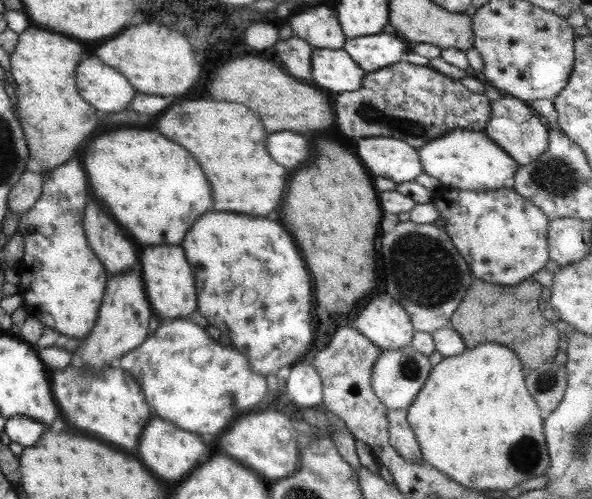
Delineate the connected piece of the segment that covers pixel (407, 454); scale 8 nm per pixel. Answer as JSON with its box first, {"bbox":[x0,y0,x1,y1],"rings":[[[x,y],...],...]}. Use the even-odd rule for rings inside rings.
{"bbox":[387,410,422,463],"rings":[[[406,410],[387,411],[389,445],[405,460],[418,463],[422,455],[411,428],[406,421]]]}

